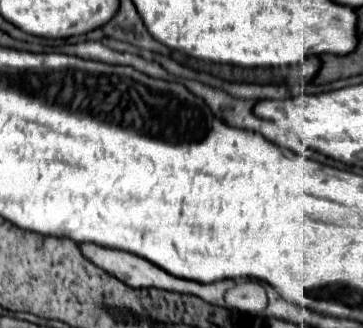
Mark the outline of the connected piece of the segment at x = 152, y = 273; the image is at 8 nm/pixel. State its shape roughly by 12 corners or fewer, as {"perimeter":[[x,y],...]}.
{"perimeter":[[95,243],[79,251],[135,289],[191,293],[225,307],[227,279],[197,283],[151,261]]}

